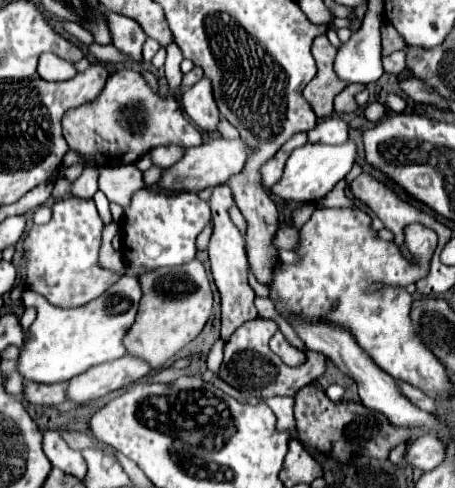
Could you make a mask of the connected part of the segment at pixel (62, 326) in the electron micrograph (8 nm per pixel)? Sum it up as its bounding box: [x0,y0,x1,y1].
[17,273,141,383]

